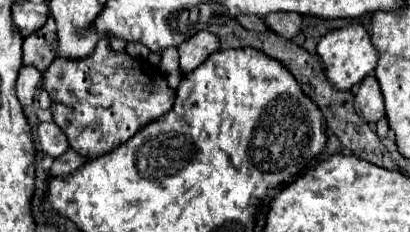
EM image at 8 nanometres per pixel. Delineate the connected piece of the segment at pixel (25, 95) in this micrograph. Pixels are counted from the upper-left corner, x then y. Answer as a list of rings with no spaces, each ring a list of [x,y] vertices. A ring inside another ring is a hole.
[[[22,67],[20,69],[18,83],[16,83],[16,93],[18,93],[18,99],[20,99],[20,103],[24,107],[34,103],[34,97],[36,97],[36,91],[40,87],[40,81],[42,81],[42,75],[40,75],[38,69],[34,69],[34,67]]]

